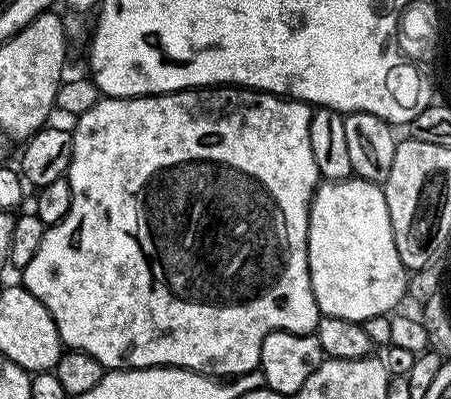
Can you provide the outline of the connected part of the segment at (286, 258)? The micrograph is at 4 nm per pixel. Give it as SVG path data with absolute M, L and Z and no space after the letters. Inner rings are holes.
M222 84L222 85L219 85L219 86L214 86L214 87L212 87L212 88L190 88L190 89L188 89L188 90L177 90L177 91L176 91L176 92L175 92L175 93L174 93L174 94L150 94L150 95L148 95L148 96L146 96L146 97L144 97L144 98L111 98L111 97L108 97L108 96L105 96L105 97L102 97L102 98L101 98L101 99L100 99L100 100L98 100L98 102L97 102L97 103L96 103L96 104L95 104L95 108L87 108L87 112L83 112L83 113L82 113L82 114L80 114L80 115L79 115L79 117L78 117L78 118L77 118L77 119L76 119L76 122L77 122L77 126L76 126L76 125L74 125L74 126L73 126L73 127L72 127L72 132L73 132L73 155L72 155L72 156L71 156L71 164L70 164L70 165L69 165L69 173L68 173L68 175L67 175L67 177L68 177L68 179L69 179L69 187L70 187L70 188L71 188L71 208L70 208L70 209L69 209L69 211L68 211L68 212L67 212L67 216L63 216L63 220L59 220L59 224L55 224L55 225L54 225L54 226L51 226L51 227L48 227L48 229L46 229L46 232L45 232L45 235L44 235L44 236L43 236L43 244L39 244L39 252L35 252L35 256L34 256L34 258L33 258L33 259L32 259L32 260L31 260L31 264L27 264L27 265L26 265L26 266L25 266L25 269L24 269L24 270L22 270L22 271L20 271L20 274L19 274L19 278L20 278L20 281L21 281L21 282L22 282L22 283L23 283L23 285L24 285L24 288L25 288L25 290L26 290L26 291L27 291L27 292L31 292L31 296L35 296L35 300L39 300L39 304L43 304L43 308L47 308L47 312L51 312L51 320L55 320L55 328L56 328L56 329L57 329L57 331L58 331L58 332L59 332L59 336L60 336L60 337L61 337L61 340L62 340L62 343L64 343L64 345L65 345L65 346L66 346L66 347L68 347L68 349L70 349L70 350L82 350L82 351L83 351L83 352L87 352L87 353L88 353L88 354L90 354L90 355L91 355L91 356L95 356L95 360L99 360L99 364L103 364L103 365L104 365L104 366L105 366L105 369L106 369L106 371L109 371L109 372L112 372L112 371L115 371L115 370L148 370L148 369L150 369L150 368L152 368L152 367L154 367L154 366L176 366L176 367L177 367L177 369L178 369L178 370L195 370L195 371L197 371L197 373L199 373L199 374L207 374L207 375L210 375L210 376L236 376L236 375L239 375L239 374L250 374L250 372L252 372L252 370L255 370L255 369L258 369L258 367L260 367L260 365L261 365L261 345L262 345L262 344L263 344L263 340L264 340L264 339L265 339L265 337L267 337L267 335L268 335L268 334L270 334L270 333L271 333L271 332L275 332L275 331L276 331L276 330L286 330L286 331L287 331L287 332L295 332L295 333L296 333L296 334L311 334L311 333L314 333L314 331L316 331L316 328L317 328L317 321L318 321L318 320L320 320L320 318L322 318L322 317L323 317L323 315L322 315L322 312L321 312L321 309L320 309L320 308L318 308L318 306L317 306L317 301L316 301L316 300L315 300L315 296L314 296L314 295L313 295L313 289L312 289L312 288L311 288L311 276L310 276L310 275L309 275L309 257L308 257L308 256L307 256L307 236L308 236L308 235L309 235L309 205L311 205L311 204L312 204L312 203L313 203L313 193L315 193L315 191L316 191L316 190L317 190L317 188L318 188L318 185L319 185L319 179L320 179L320 178L321 178L321 173L320 173L320 172L319 172L319 168L315 168L315 156L314 156L314 155L313 155L313 153L311 153L311 116L312 116L312 115L313 115L313 110L312 110L312 109L311 109L311 106L310 106L310 103L307 103L307 102L298 102L298 101L297 101L297 99L296 99L296 98L286 98L286 97L284 97L284 96L278 96L278 95L276 95L276 94L266 94L266 93L264 93L264 92L258 92L258 91L256 91L256 90L254 90L254 89L252 89L252 88L245 88L245 89L241 89L241 88L238 88L238 87L236 87L236 86L234 86L234 85L232 85L232 84Z

